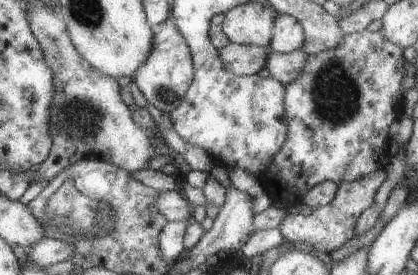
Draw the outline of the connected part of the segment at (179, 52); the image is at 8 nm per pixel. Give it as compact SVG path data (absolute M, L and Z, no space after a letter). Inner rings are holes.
M171 18L158 24L146 61L133 73L132 78L148 103L160 111L174 111L184 99L194 79L195 67L190 48Z

